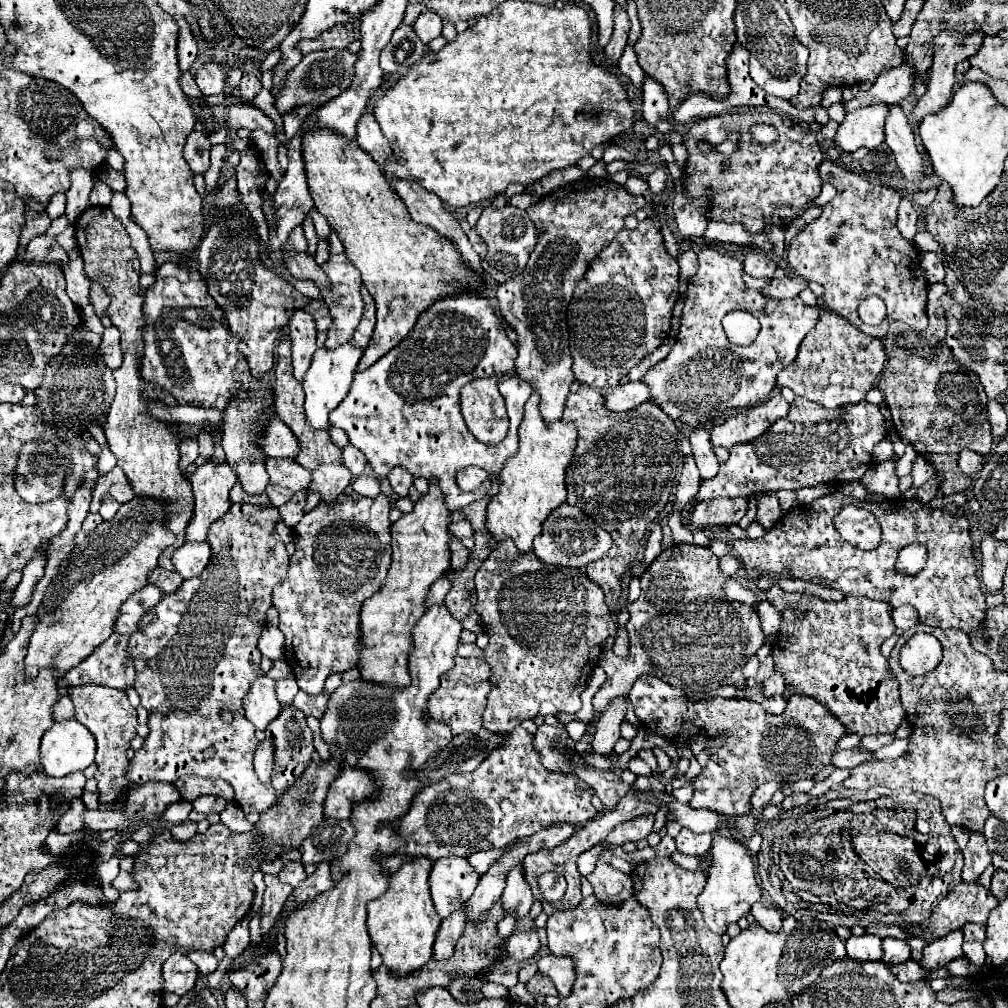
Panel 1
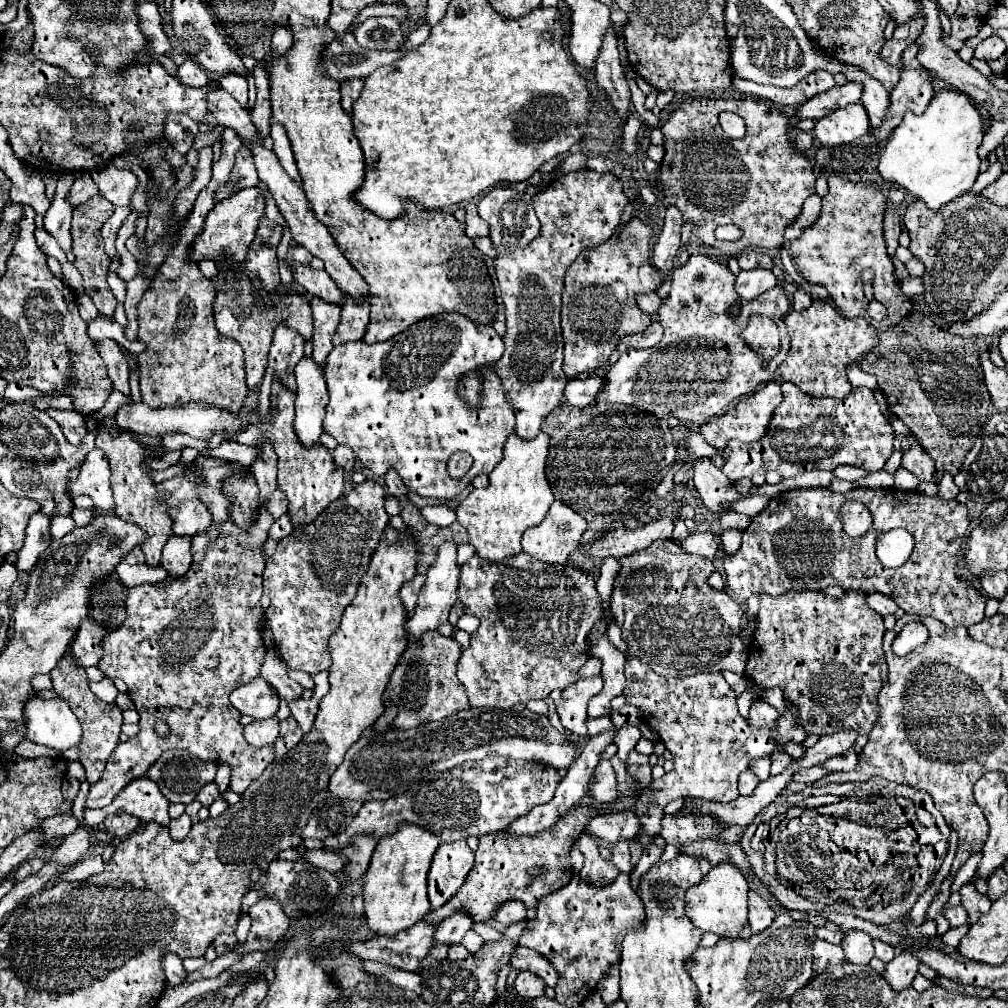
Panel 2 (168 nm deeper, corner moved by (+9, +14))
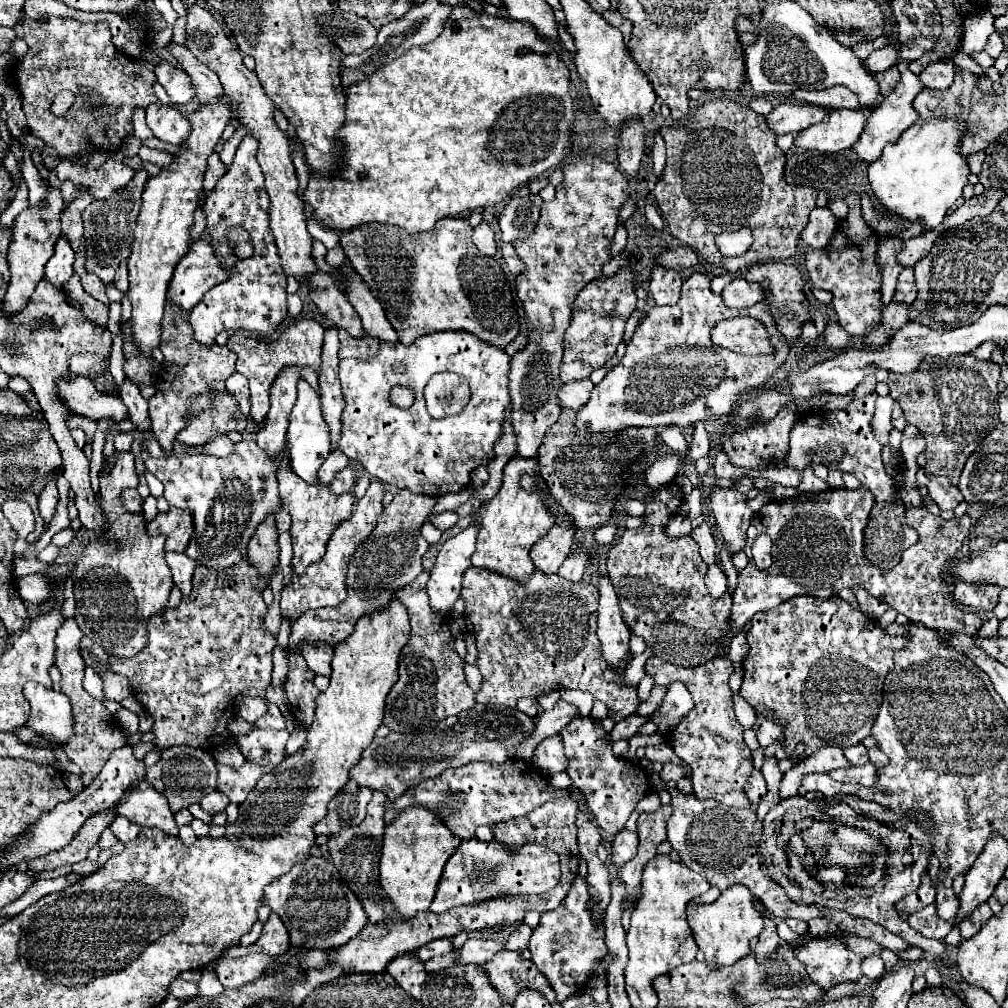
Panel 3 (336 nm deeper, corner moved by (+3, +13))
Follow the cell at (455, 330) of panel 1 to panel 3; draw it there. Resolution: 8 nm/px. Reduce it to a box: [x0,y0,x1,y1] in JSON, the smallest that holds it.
[339,331,509,497]

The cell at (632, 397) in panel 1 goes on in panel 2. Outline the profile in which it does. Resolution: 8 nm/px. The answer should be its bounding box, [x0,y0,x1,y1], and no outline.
[565,374,605,408]

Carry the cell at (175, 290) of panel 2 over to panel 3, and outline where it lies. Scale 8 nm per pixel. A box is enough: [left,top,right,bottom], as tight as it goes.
[149,303,235,455]

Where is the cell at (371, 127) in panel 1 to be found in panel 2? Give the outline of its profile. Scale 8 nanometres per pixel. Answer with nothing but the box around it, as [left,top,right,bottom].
[341,78,363,116]

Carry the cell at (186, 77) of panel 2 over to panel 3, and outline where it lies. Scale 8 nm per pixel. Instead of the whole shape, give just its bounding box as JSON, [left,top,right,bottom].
[155,61,195,105]

